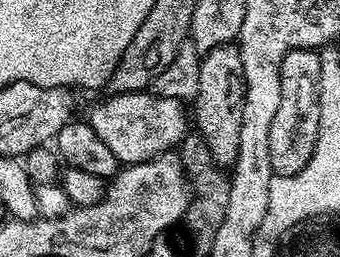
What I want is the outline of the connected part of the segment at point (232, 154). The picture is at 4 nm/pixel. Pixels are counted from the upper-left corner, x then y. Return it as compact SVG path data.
M240 45L211 48L201 60L199 92L193 97L191 114L194 119L197 117L196 133L201 135L211 156L222 168L232 167L239 156L239 128L243 124L244 103L245 78Z

